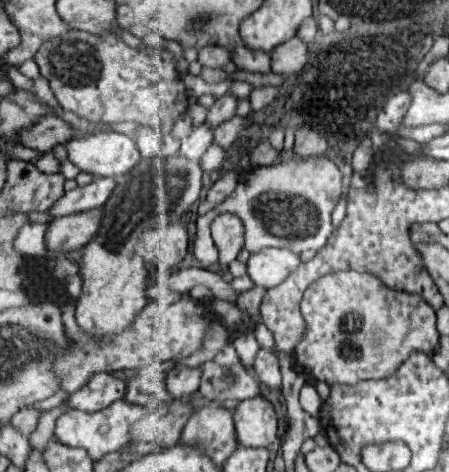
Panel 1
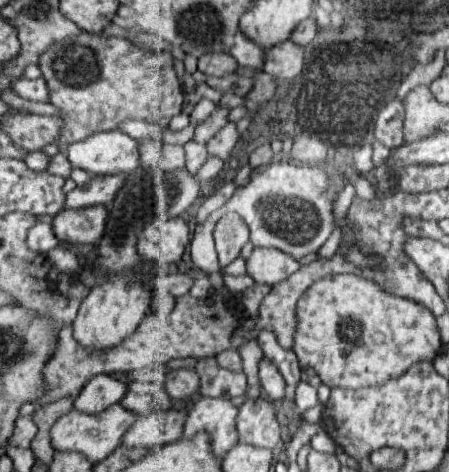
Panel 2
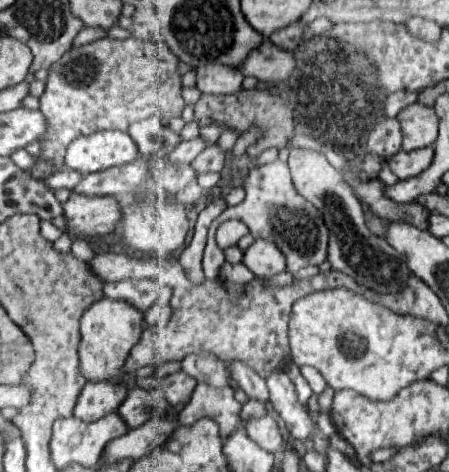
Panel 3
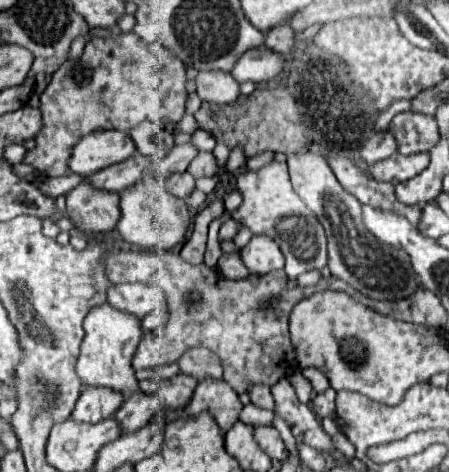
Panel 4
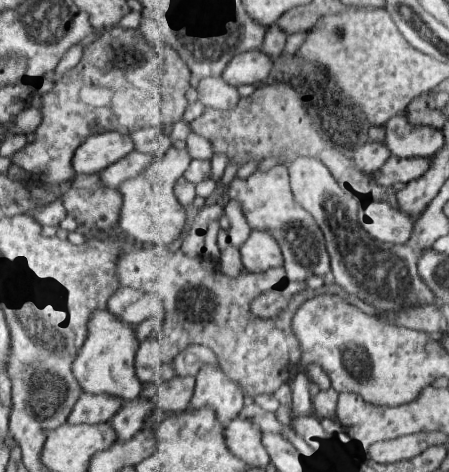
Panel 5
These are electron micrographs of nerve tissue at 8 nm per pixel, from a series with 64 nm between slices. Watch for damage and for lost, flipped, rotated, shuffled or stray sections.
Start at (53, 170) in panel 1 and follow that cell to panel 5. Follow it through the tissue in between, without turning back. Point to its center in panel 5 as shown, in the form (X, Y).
(13, 144)

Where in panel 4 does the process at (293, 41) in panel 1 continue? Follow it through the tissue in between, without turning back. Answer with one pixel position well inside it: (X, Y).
(260, 65)

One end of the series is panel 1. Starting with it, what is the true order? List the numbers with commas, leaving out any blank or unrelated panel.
1, 2, 3, 4, 5

